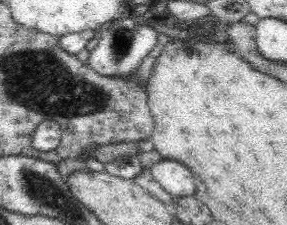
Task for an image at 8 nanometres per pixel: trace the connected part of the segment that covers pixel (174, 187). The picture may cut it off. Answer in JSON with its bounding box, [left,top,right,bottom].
[149,159,195,201]

